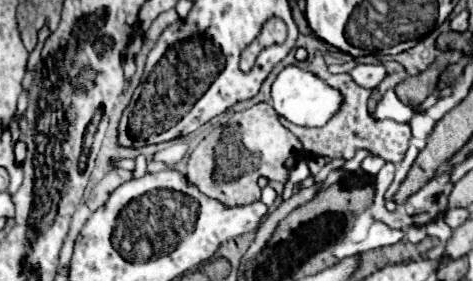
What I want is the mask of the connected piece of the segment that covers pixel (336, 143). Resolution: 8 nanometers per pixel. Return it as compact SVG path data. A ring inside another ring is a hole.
M335 74L329 76L325 82L343 94L343 102L323 128L299 128L285 118L279 117L283 126L301 140L303 150L315 158L323 156L323 158L343 158L343 160L351 160L357 154L357 150L369 150L371 154L381 156L387 162L395 162L395 164L401 162L409 148L411 128L407 124L397 124L397 122L371 122L367 112L367 96L371 92L363 90L361 86L355 86L349 74Z

